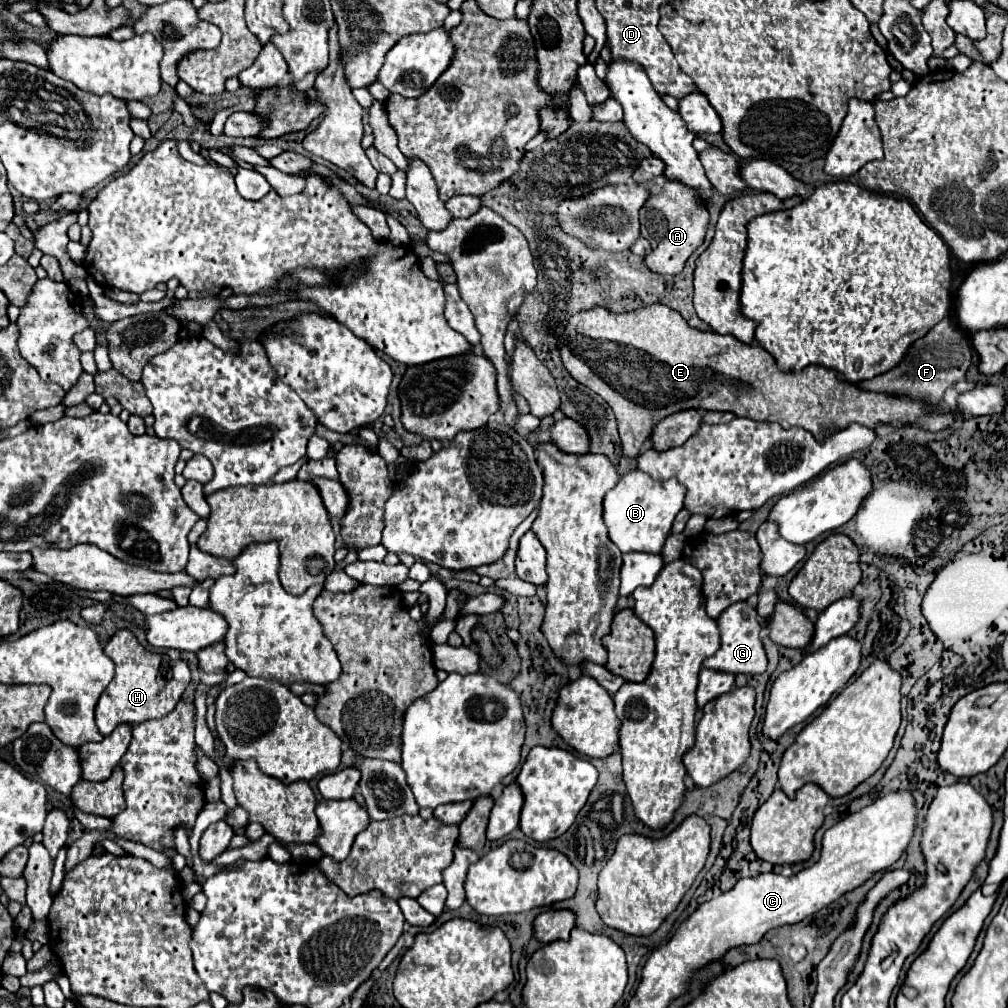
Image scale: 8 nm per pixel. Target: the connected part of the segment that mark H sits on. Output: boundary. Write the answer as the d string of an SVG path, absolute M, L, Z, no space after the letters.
M127 628L117 630L115 636L109 638L105 644L105 654L115 664L115 678L103 690L95 708L95 722L103 736L111 734L121 722L139 724L151 718L163 718L181 700L181 694L191 680L189 666L183 660L171 660L165 654L147 652L147 648L143 648L135 634Z

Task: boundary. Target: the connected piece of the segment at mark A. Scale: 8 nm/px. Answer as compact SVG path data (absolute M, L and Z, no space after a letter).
M667 180L663 188L643 204L641 236L649 240L653 250L649 256L645 256L645 264L649 270L659 274L679 274L687 258L703 244L709 226L709 210L705 202L695 194L697 192L685 188L683 184Z

